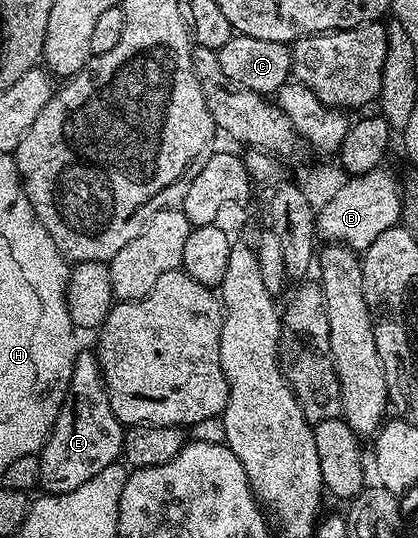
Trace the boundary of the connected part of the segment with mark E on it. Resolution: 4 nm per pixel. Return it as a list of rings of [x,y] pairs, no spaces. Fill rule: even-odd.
[[[79,350],[66,401],[38,455],[41,490],[47,495],[63,495],[84,485],[88,477],[96,477],[100,469],[108,469],[108,465],[119,462],[123,434],[124,424],[118,420],[116,413],[112,413],[112,405],[108,401],[97,354],[93,350]]]

